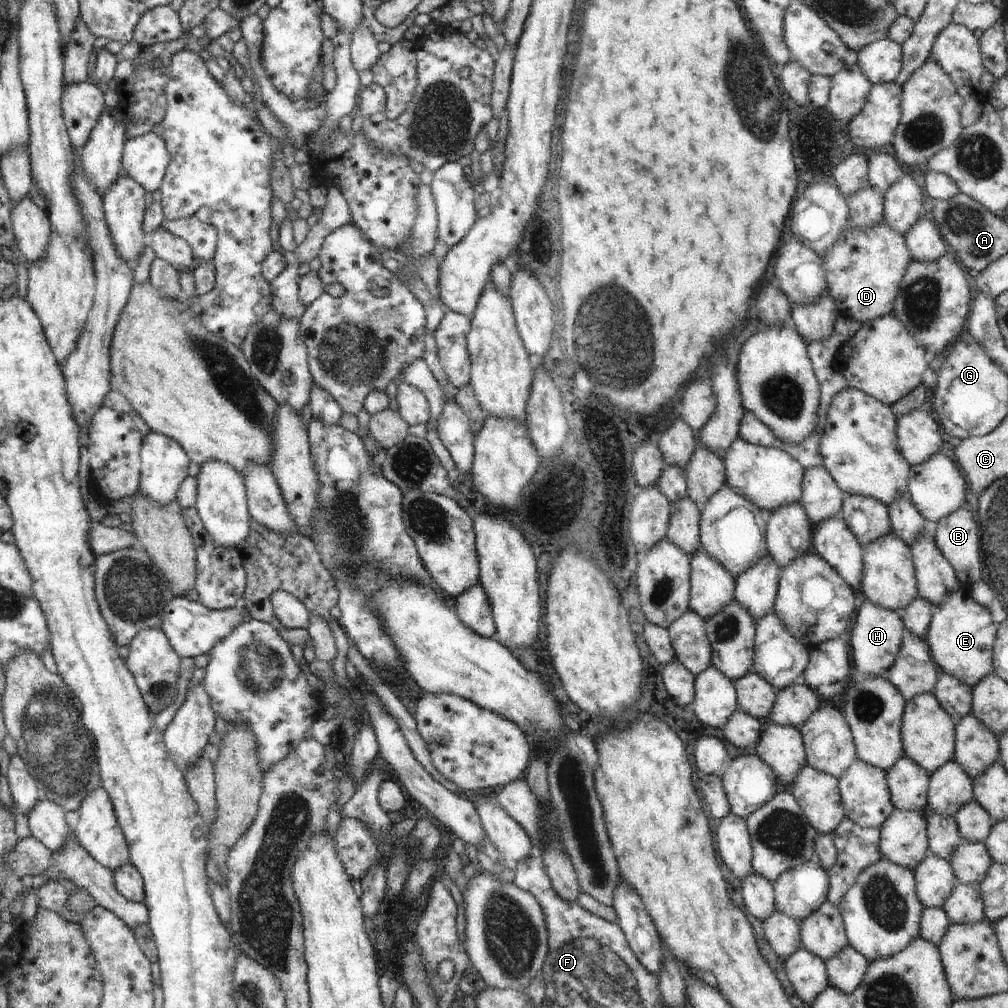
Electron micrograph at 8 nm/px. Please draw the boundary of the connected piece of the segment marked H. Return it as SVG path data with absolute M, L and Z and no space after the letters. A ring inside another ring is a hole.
M865 598L863 605L858 605L855 613L854 626L852 626L852 660L858 672L858 676L882 675L895 663L899 655L901 644L903 643L903 630L905 629L903 620L899 612L891 611L872 604Z

